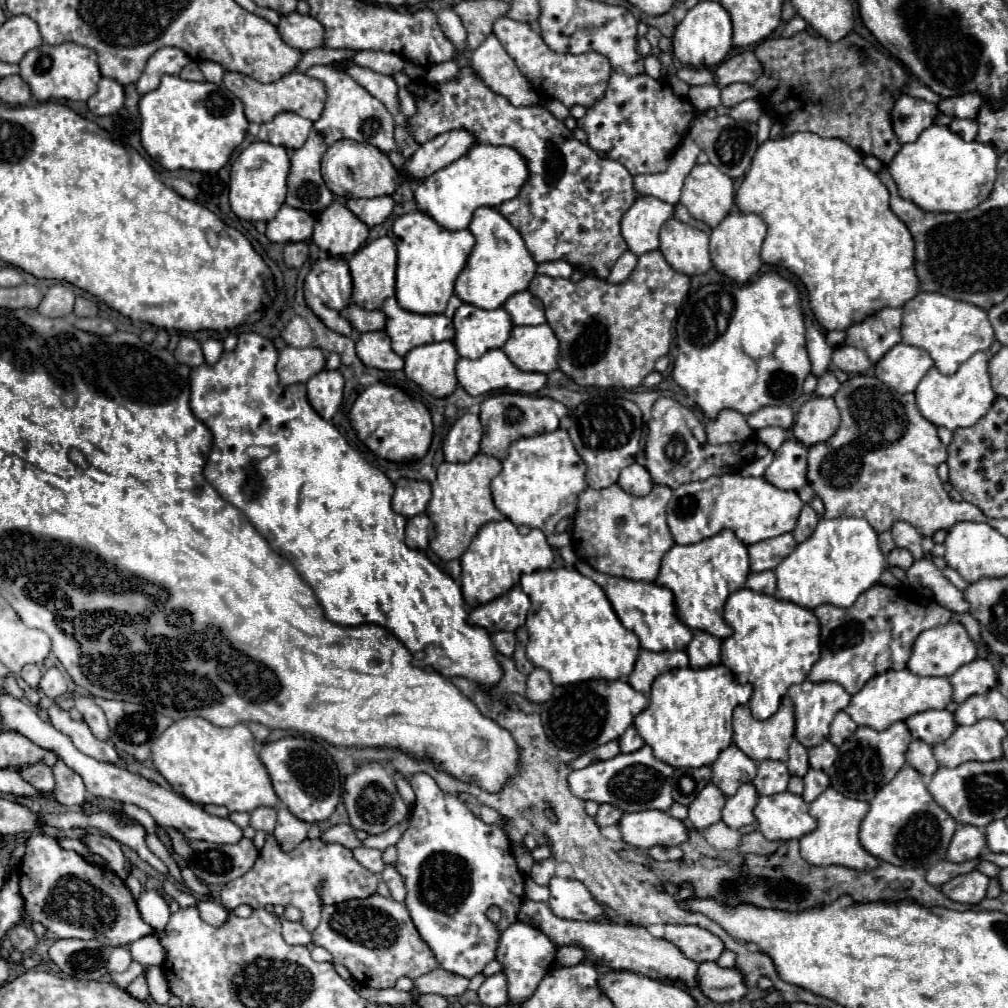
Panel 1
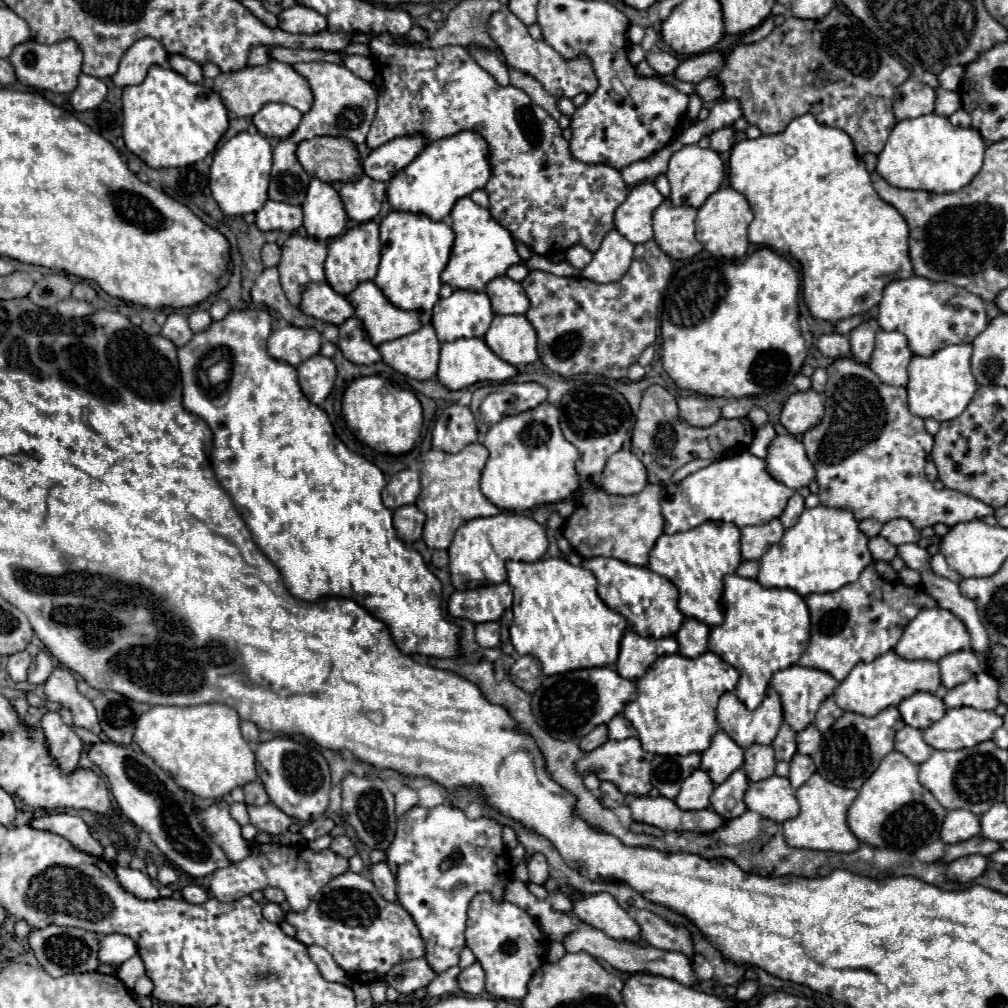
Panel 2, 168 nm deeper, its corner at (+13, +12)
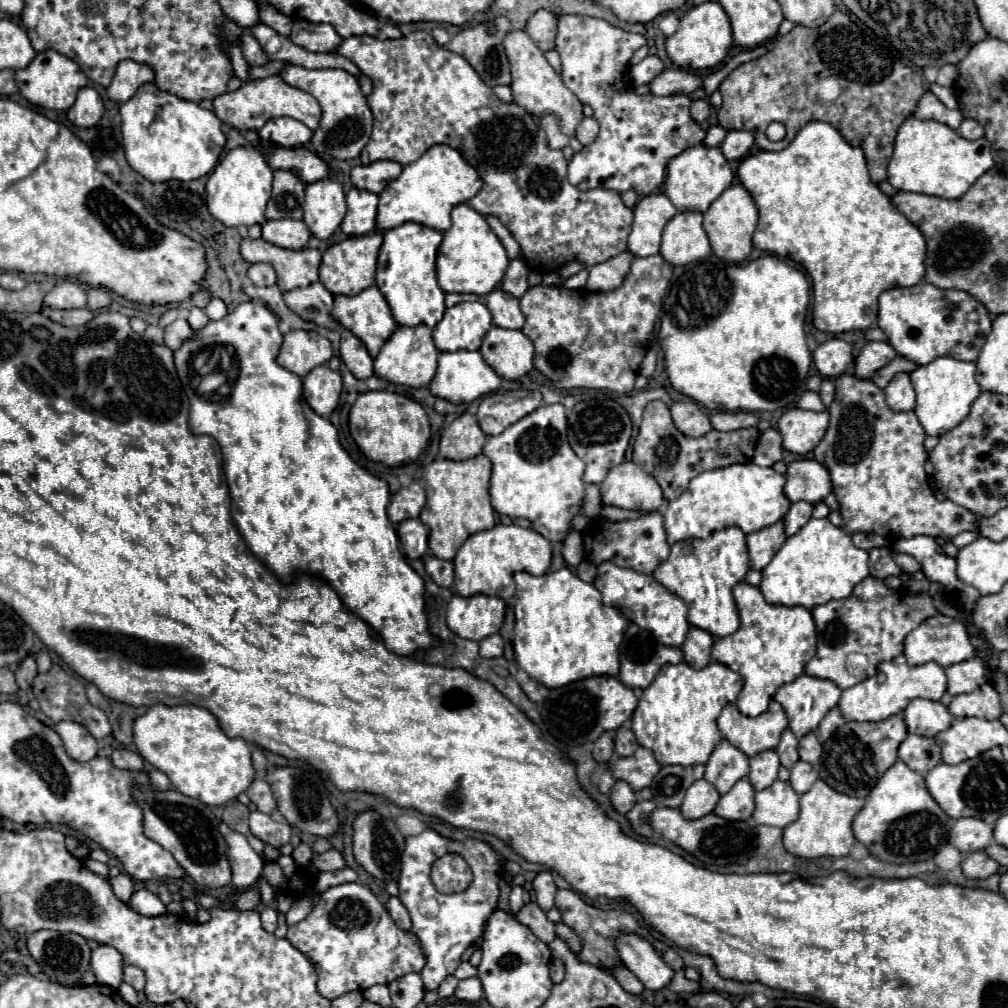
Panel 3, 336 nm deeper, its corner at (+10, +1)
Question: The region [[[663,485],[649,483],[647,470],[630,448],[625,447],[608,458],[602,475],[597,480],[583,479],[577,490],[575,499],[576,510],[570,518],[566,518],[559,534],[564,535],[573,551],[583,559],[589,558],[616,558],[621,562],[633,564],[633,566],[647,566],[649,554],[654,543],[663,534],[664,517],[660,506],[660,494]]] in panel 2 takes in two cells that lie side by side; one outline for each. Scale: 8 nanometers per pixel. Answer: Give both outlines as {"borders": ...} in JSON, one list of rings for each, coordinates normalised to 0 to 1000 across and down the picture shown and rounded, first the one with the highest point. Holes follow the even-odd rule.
{"borders":[[[[623,443],[603,454],[592,476],[601,488],[614,492],[633,490],[644,479],[641,463]]],[[[578,475],[572,486],[571,506],[562,514],[555,530],[578,555],[611,554],[628,562],[642,562],[649,539],[658,530],[659,513],[655,502],[658,481],[643,479],[633,490],[614,492],[601,488],[593,476]]]]}

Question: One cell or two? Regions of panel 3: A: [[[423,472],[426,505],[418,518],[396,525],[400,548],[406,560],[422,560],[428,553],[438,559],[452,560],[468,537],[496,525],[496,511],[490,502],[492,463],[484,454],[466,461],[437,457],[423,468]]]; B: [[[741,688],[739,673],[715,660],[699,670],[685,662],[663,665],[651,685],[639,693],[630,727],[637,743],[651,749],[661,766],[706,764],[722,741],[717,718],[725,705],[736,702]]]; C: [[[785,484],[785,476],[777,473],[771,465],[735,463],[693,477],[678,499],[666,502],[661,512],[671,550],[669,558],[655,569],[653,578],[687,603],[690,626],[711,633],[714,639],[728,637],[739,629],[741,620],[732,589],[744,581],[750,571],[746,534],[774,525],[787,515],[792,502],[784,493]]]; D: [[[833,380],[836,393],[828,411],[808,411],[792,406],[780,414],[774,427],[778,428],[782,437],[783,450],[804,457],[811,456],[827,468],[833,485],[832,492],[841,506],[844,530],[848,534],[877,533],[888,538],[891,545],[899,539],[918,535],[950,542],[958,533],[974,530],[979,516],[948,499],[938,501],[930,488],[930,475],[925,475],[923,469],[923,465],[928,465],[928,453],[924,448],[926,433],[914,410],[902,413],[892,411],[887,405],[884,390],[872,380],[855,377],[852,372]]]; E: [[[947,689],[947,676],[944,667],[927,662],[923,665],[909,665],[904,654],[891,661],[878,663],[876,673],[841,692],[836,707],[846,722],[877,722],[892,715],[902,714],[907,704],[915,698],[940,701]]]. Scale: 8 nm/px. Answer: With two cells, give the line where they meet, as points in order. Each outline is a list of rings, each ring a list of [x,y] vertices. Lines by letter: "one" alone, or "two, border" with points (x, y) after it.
A: two, border (417, 518), (429, 530), (427, 537), (429, 552)
B: one
C: two, border (746, 533), (737, 526), (732, 525), (719, 528), (703, 537), (684, 538), (670, 545)
D: two, border (828, 411), (829, 420), (827, 428), (820, 441), (811, 451), (811, 455)
E: one

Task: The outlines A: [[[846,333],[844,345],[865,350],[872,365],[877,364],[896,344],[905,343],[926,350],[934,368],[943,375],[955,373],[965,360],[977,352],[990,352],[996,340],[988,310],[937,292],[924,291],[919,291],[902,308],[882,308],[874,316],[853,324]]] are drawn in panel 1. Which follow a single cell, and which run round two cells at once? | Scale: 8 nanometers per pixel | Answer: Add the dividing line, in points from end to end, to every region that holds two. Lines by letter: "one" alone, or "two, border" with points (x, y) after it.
A: two, border (902, 308), (900, 326), (902, 342)

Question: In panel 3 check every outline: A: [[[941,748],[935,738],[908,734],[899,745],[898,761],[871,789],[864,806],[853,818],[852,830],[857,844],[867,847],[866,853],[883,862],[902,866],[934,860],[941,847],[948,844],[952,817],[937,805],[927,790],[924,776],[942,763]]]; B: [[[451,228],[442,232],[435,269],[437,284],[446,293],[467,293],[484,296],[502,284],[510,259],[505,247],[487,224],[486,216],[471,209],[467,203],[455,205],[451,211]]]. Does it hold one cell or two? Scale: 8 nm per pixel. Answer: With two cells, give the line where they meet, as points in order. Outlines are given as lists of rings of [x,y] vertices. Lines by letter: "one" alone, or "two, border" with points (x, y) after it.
A: two, border (898, 760), (902, 760), (910, 768), (924, 775)
B: one

